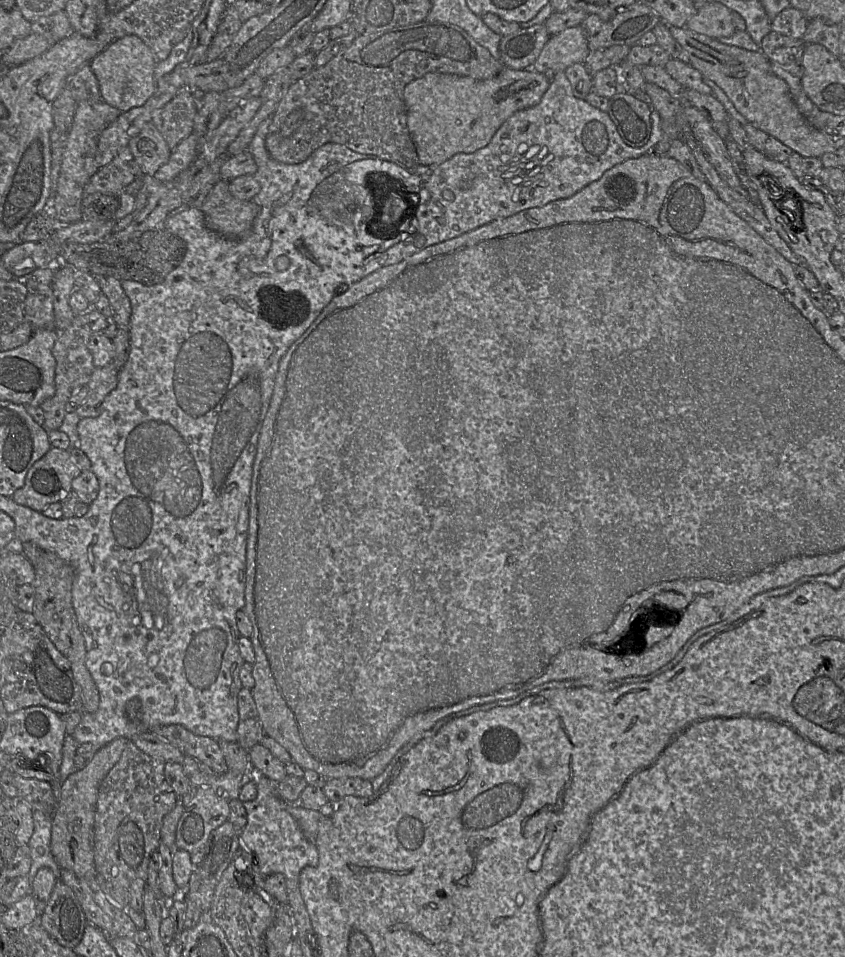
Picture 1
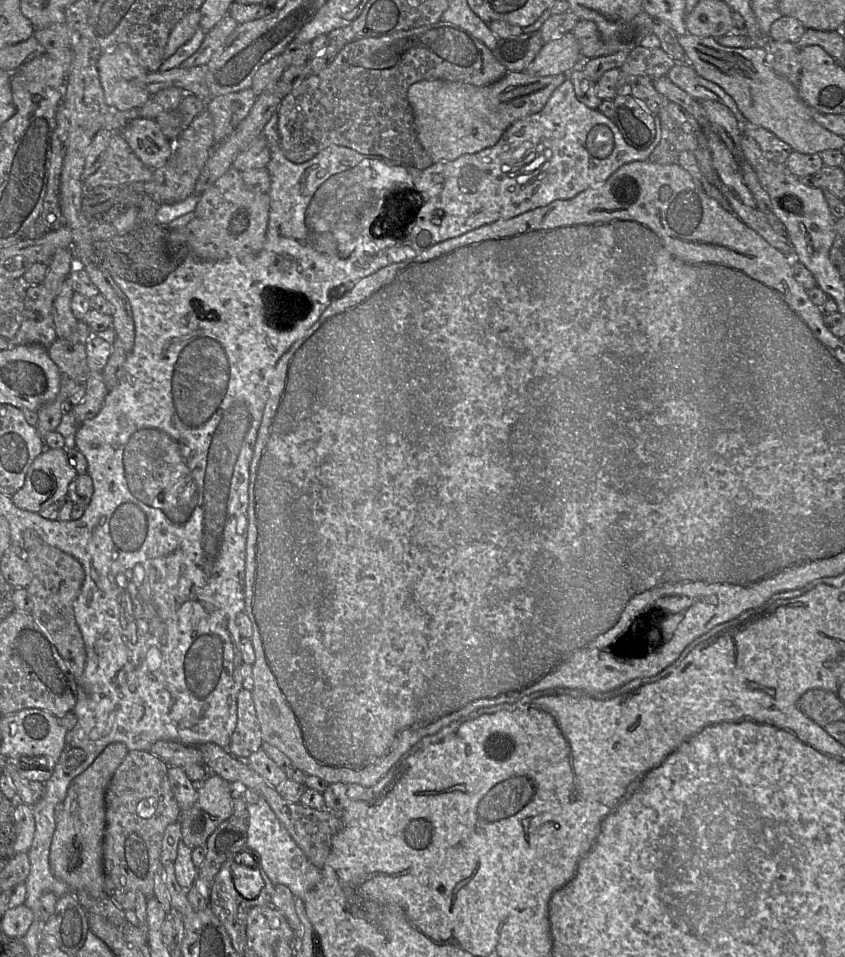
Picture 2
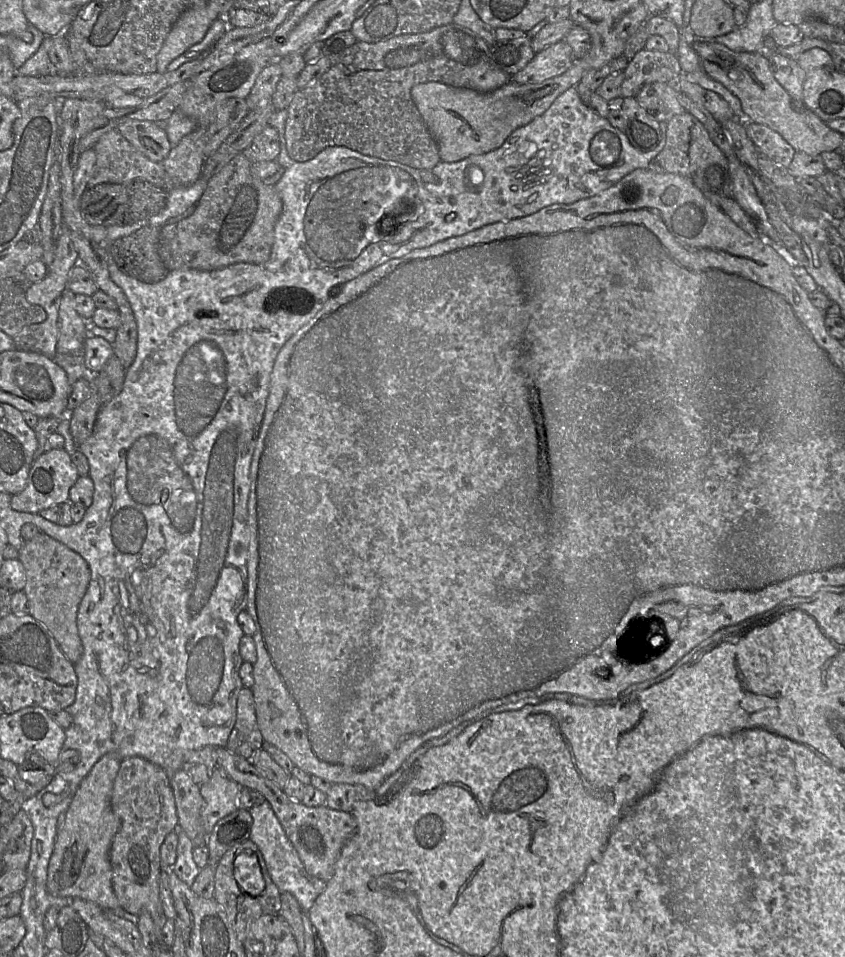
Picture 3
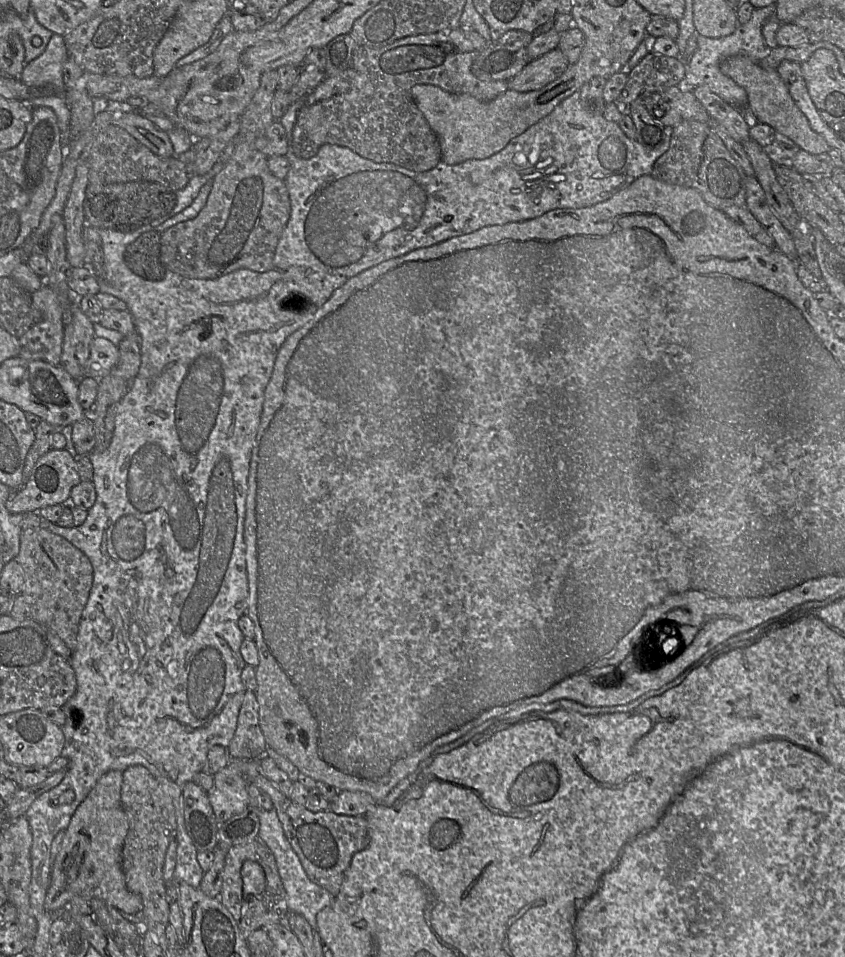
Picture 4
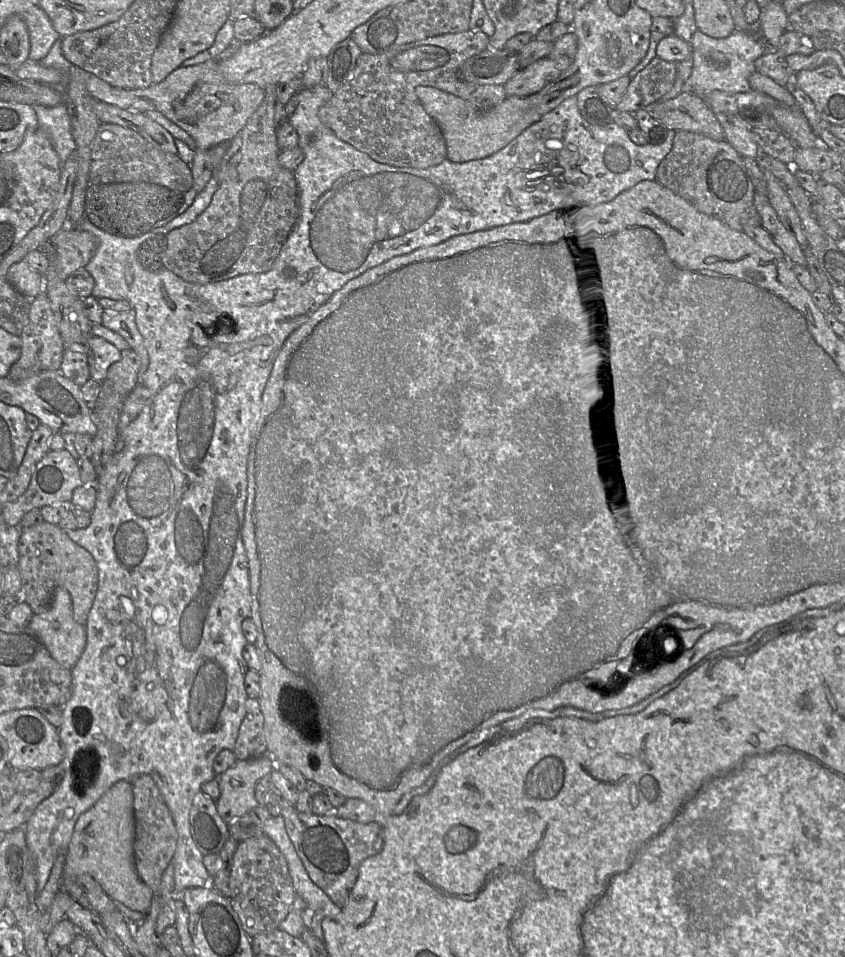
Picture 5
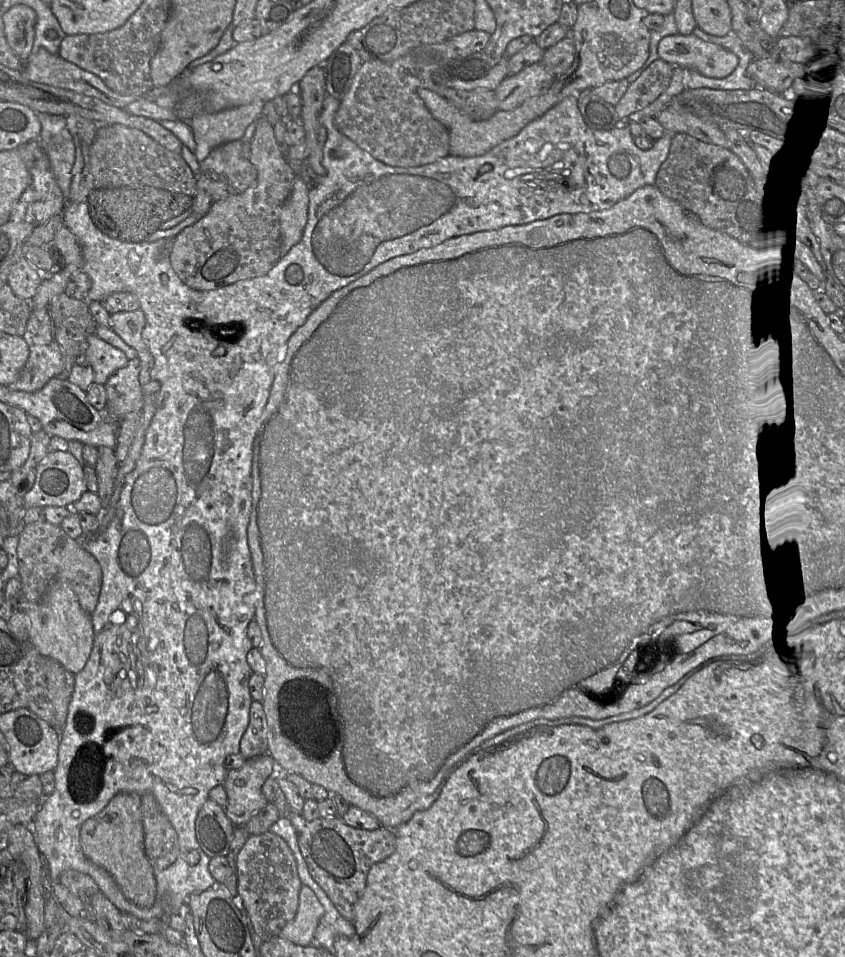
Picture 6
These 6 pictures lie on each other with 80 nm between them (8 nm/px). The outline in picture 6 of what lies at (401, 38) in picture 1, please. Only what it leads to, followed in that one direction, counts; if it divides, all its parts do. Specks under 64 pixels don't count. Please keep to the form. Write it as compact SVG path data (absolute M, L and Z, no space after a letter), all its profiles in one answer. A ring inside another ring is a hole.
M471 30L441 43L413 48L392 62L364 61L349 92L340 100L335 126L361 149L389 166L422 166L448 156L449 131L431 115L417 90L424 88L439 94L474 120L489 119L499 110L495 91L455 90L439 85L437 71L451 60L483 51L490 37L487 32Z

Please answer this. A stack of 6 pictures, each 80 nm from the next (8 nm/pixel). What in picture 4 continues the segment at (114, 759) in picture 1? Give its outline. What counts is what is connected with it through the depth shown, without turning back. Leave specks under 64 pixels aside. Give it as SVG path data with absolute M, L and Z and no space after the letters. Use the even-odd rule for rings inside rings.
M122 771L105 773L72 815L53 861L45 899L47 911L68 908L75 897L98 898L120 912L132 915L142 911L142 898L128 890L122 870L122 849L129 828L128 817L121 803L122 781Z

